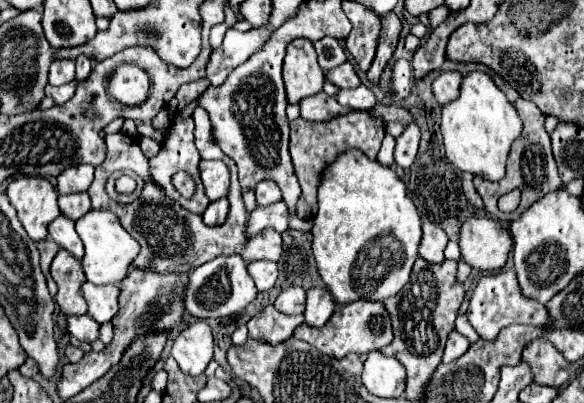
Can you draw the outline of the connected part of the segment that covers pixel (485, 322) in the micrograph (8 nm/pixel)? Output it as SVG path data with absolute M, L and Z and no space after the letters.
M504 270L504 272L480 278L480 282L470 298L468 320L474 326L474 330L480 334L480 338L484 338L484 340L494 340L498 336L500 328L510 326L510 324L544 326L550 322L548 310L542 304L536 304L536 300L528 300L526 296L522 296L516 274L512 270Z

